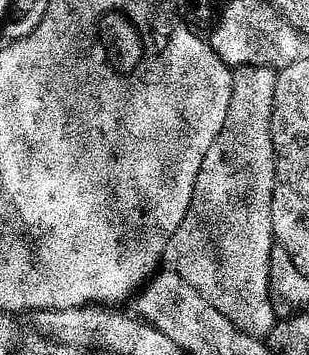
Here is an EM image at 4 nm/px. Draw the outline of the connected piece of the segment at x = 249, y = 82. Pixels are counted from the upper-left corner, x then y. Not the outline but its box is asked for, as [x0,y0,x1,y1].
[174,66,278,336]

